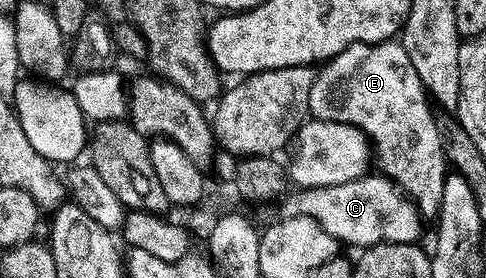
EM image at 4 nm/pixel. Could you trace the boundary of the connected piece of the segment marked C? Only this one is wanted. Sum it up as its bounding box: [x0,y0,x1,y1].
[282,172,421,248]

